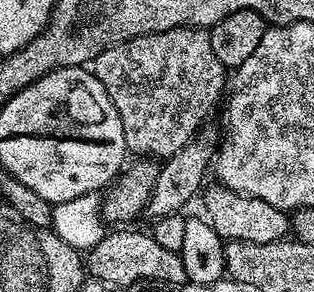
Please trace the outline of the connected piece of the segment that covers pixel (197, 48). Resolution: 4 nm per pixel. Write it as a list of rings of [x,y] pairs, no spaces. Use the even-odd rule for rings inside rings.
[[[203,29],[159,31],[112,45],[91,62],[91,72],[103,83],[115,111],[119,111],[126,150],[138,158],[164,159],[175,155],[206,124],[208,117],[205,116],[227,89],[226,67],[219,63],[208,32]]]

